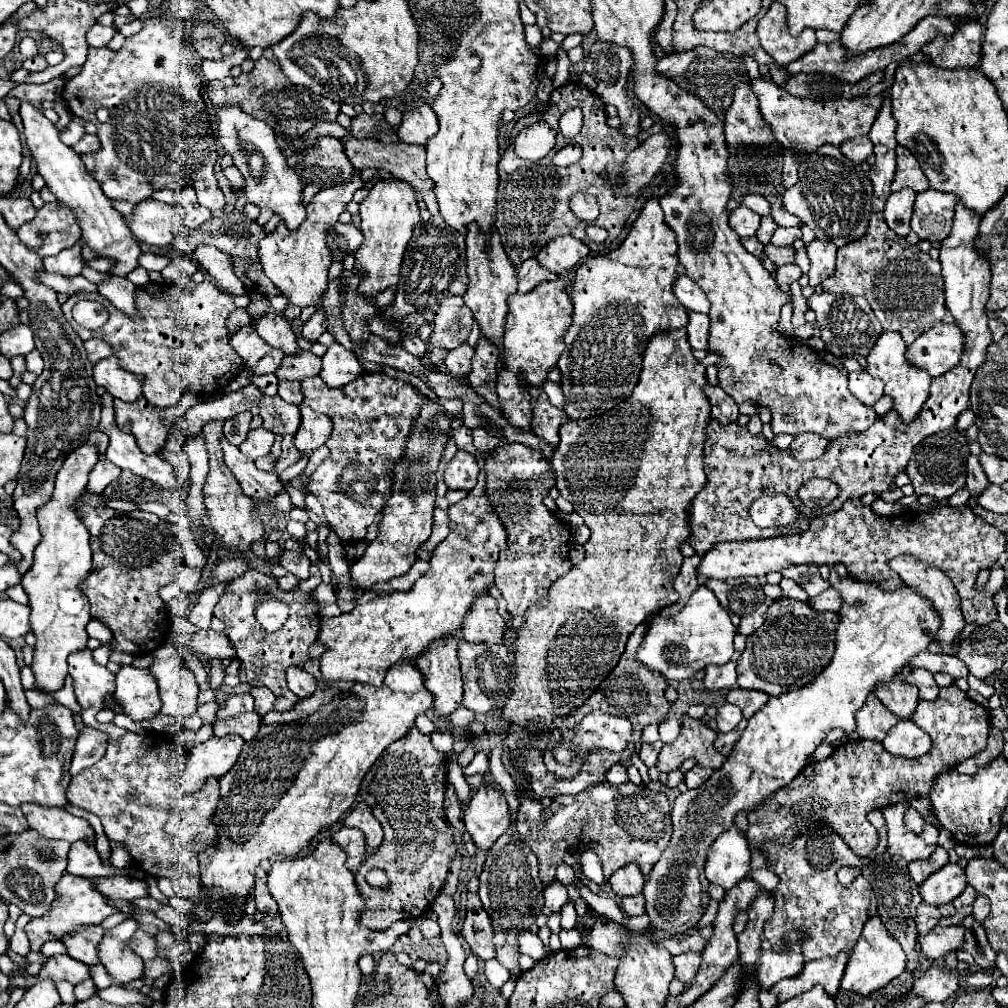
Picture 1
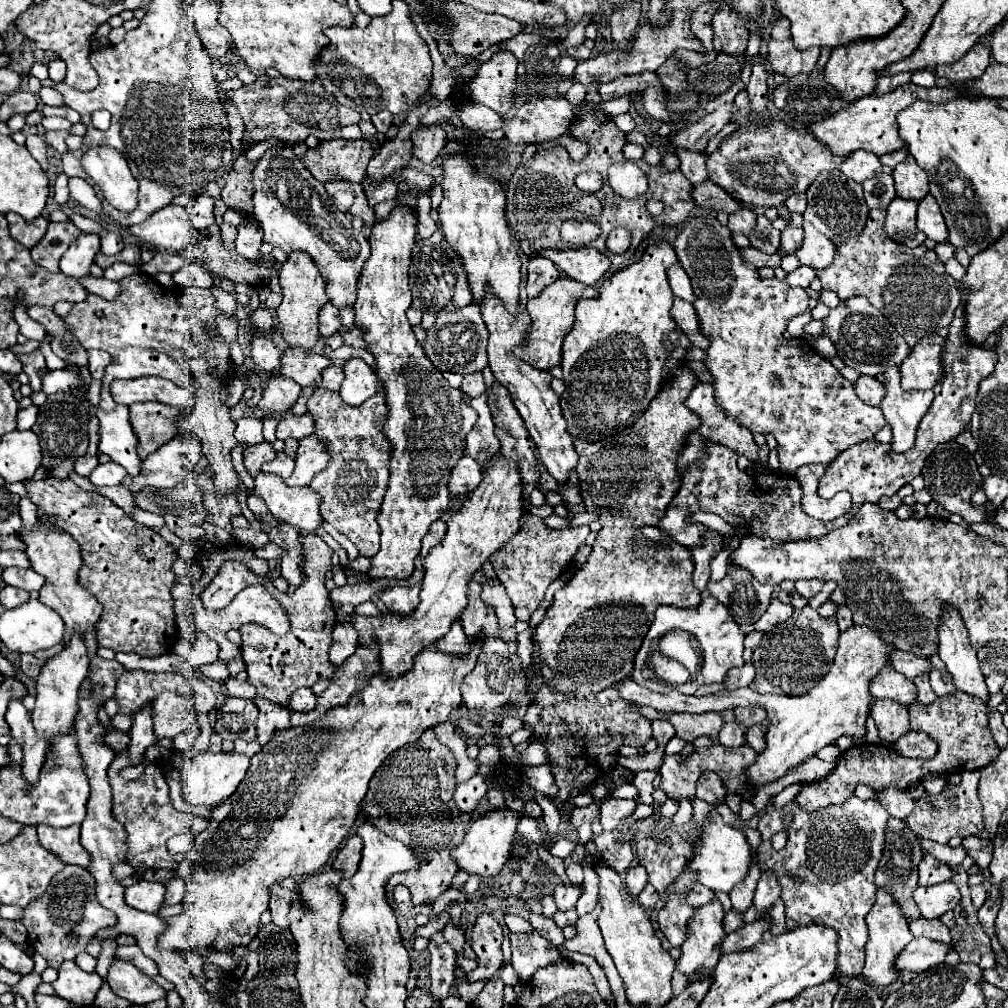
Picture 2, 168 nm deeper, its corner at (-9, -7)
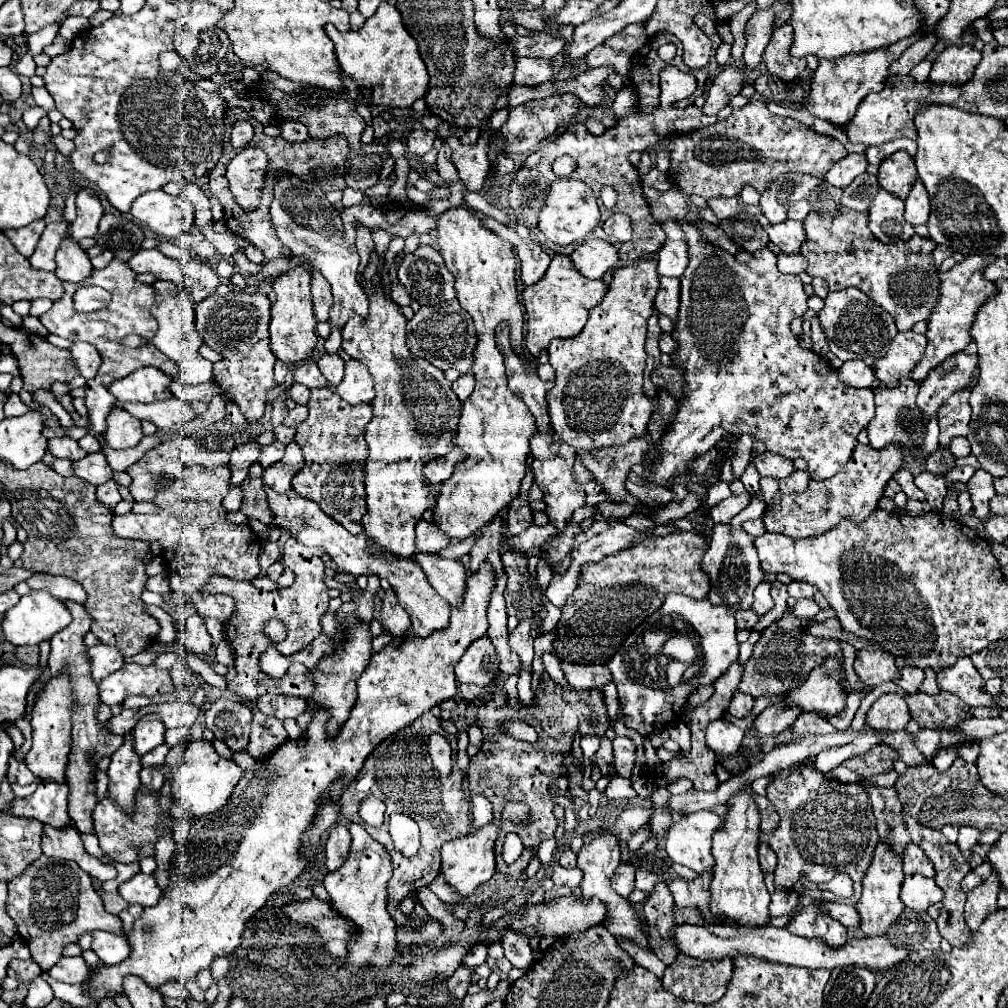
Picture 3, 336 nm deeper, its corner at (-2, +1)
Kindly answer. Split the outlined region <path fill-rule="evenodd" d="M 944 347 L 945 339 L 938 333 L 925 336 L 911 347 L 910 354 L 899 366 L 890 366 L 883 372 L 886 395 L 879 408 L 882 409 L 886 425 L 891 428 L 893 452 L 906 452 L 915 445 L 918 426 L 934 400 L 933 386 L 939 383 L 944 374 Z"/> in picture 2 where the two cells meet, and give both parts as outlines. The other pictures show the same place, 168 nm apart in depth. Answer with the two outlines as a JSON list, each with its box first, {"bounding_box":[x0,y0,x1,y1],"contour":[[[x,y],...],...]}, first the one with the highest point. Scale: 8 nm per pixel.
[{"bounding_box":[899,333,945,389],"contour":[[[938,333],[925,336],[914,344],[908,357],[899,365],[902,389],[933,389],[944,374],[944,347],[945,339]]]},{"bounding_box":[879,366,934,452],"contour":[[[890,366],[883,374],[886,395],[879,408],[891,428],[893,452],[906,452],[915,445],[918,426],[931,409],[934,391],[902,389],[899,366]]]}]

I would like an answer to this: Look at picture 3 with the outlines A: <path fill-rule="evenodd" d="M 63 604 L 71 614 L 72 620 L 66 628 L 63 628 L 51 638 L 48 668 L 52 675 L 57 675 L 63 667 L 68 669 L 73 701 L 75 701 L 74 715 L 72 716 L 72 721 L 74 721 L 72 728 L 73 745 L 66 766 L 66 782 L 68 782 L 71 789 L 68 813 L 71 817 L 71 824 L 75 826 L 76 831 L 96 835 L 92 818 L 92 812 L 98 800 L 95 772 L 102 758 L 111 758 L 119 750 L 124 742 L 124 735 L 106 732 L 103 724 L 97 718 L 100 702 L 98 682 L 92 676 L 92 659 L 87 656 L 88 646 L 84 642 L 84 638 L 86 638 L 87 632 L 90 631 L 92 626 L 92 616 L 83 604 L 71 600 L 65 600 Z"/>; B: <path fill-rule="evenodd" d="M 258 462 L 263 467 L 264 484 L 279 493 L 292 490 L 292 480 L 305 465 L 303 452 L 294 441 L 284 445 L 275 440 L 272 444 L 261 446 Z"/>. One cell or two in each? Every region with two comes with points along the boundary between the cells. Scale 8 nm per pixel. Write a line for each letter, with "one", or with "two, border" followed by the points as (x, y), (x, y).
A: one
B: two, border (286, 445), (282, 457), (273, 465), (263, 469)

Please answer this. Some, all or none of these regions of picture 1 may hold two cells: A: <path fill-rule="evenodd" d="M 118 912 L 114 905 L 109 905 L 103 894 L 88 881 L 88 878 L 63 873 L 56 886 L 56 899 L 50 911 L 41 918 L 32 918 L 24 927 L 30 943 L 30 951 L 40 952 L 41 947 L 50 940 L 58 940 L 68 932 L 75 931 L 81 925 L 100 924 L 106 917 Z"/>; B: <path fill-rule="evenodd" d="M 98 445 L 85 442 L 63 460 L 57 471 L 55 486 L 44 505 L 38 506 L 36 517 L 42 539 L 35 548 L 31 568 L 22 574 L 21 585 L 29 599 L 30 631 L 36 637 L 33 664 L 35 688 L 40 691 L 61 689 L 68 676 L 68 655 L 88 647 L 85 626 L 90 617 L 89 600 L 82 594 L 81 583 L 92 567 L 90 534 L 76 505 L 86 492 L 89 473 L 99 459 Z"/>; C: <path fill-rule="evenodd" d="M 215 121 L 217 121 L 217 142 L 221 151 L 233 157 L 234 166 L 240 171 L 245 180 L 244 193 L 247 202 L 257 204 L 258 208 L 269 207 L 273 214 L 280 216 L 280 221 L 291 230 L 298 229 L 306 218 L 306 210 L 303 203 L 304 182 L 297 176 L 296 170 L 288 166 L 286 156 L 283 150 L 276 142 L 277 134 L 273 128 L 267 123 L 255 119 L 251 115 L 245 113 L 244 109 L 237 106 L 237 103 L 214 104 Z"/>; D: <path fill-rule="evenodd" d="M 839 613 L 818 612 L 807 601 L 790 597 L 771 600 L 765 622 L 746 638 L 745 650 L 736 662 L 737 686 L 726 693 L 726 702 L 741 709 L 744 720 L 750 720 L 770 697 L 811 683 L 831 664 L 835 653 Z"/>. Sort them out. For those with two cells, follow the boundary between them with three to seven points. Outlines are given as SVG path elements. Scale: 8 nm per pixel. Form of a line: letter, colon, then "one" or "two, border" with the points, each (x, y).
A: one
B: one
C: one
D: two, border (737, 686), (760, 690), (770, 696)

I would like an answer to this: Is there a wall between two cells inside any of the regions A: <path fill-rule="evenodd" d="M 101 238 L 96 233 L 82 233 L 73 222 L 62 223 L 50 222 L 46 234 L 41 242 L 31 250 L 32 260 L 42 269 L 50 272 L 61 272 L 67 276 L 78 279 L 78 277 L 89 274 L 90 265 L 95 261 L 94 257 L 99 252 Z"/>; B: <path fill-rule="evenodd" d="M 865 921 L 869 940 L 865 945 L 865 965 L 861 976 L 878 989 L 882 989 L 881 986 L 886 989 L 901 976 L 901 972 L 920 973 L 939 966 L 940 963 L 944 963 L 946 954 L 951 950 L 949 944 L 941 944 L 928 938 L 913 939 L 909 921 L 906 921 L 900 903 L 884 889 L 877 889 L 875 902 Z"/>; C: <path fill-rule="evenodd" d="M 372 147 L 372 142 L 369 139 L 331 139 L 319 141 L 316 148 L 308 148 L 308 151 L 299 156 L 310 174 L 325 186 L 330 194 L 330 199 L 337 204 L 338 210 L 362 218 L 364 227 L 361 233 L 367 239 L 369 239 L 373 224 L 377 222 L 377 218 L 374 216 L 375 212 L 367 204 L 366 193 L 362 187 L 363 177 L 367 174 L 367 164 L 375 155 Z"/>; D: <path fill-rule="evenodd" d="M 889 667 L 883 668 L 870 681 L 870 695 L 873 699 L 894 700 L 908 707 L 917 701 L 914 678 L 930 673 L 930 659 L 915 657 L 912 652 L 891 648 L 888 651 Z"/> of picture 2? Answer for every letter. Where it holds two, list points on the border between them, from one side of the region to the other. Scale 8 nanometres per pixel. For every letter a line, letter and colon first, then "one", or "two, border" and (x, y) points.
A: two, border (82, 233), (61, 256), (58, 263), (61, 270)
B: two, border (912, 938), (894, 959), (893, 965), (900, 973)
C: two, border (361, 183), (335, 179), (323, 184)
D: two, border (889, 667), (894, 667), (912, 681)

